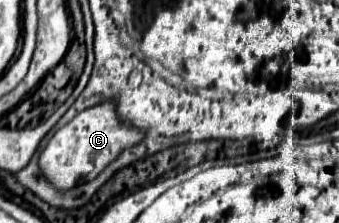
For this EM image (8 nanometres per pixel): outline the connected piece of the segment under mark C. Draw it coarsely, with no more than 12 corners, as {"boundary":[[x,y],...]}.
{"boundary":[[113,103],[81,111],[41,153],[55,187],[95,179],[137,145]]}

